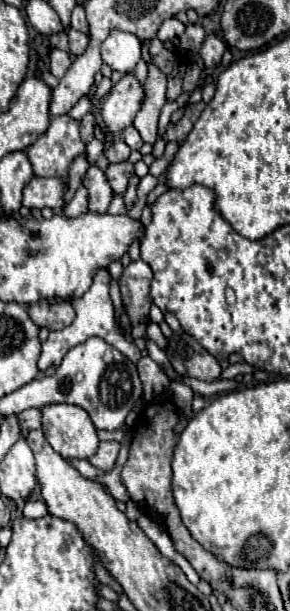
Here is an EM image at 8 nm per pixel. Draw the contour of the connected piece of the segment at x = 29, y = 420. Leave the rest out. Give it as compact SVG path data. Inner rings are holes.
M30 408L18 414L20 424L24 430L38 430L42 428L42 410L40 408Z

